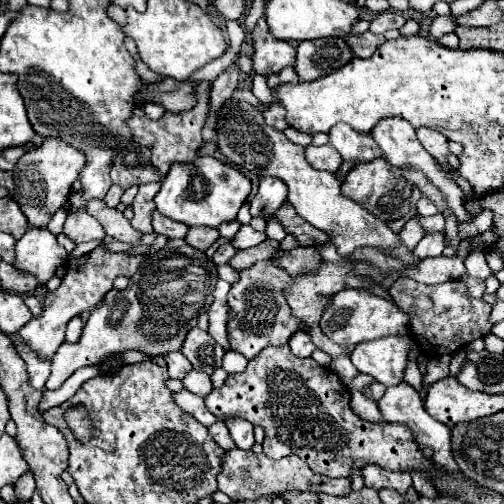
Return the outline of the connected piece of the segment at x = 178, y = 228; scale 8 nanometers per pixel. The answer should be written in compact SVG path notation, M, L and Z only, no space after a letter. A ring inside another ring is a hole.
M156 210L156 212L154 212L154 232L164 234L164 236L168 236L168 238L182 238L182 240L184 240L186 234L188 234L188 226L182 224L182 222L174 222L174 220L162 216L162 214Z

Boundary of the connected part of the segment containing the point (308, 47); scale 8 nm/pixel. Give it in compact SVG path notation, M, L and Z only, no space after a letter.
M342 38L306 40L298 46L298 66L294 70L298 70L296 74L302 82L312 82L340 70L350 60L352 52L348 52Z

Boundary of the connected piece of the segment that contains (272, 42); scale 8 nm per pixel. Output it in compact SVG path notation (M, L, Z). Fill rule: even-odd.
M264 18L258 20L254 32L254 72L262 76L276 74L288 66L294 66L296 60L296 48L290 42L278 40L270 34L268 24Z

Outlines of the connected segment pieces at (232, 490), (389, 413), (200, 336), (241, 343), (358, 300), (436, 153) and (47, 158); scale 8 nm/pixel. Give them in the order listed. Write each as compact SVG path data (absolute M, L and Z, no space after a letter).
M234 448L226 452L224 468L220 472L218 488L228 494L232 500L258 500L262 496L280 498L284 492L290 490L308 490L308 492L326 492L332 496L348 496L350 492L350 478L322 478L314 474L308 464L298 456L286 456L282 460L272 460L266 454L254 454L252 450Z
M398 384L396 388L388 388L386 394L378 400L378 408L380 408L380 414L386 422L398 422L398 424L406 424L408 428L412 428L414 432L414 438L420 446L430 446L434 448L434 456L432 460L436 464L440 464L442 468L446 468L448 472L458 472L456 468L456 462L452 460L452 452L450 452L450 428L440 424L438 420L432 420L432 416L428 416L428 412L422 408L422 398L420 394L410 386L410 384Z
M198 326L188 332L188 336L186 336L180 352L190 360L190 364L194 366L194 370L204 372L208 376L216 368L222 366L222 356L224 356L222 346L208 332L200 330Z
M270 260L256 262L252 268L240 272L240 280L232 284L228 292L228 306L234 310L234 320L228 322L228 338L232 350L244 354L248 360L254 358L266 346L288 344L292 332L306 330L298 320L288 314L288 304L284 300L284 288L290 284L290 274L276 268Z
M344 290L332 298L332 304L324 310L320 328L334 344L344 348L354 348L360 342L376 340L392 334L408 334L408 314L400 312L398 306L386 302L384 298L368 290Z
M418 128L416 132L418 132L418 140L430 152L430 156L436 158L438 162L446 164L446 154L450 152L448 150L448 140L440 132L430 130L430 128Z
M42 140L42 146L30 148L30 152L26 152L24 158L18 160L14 168L14 200L20 204L20 210L24 212L32 228L46 228L54 212L68 200L72 182L76 180L84 164L86 156L82 152L76 152L76 148L64 144L62 140Z

